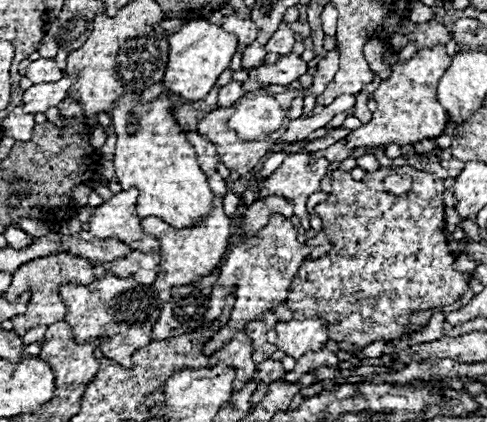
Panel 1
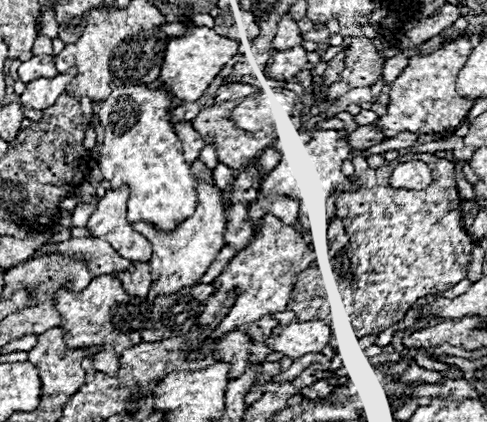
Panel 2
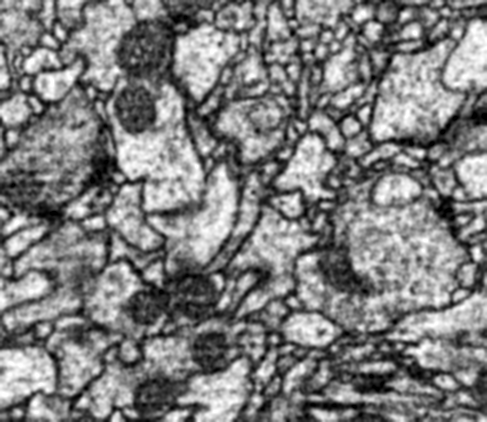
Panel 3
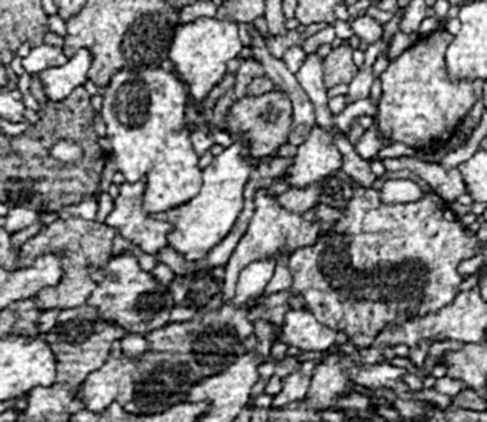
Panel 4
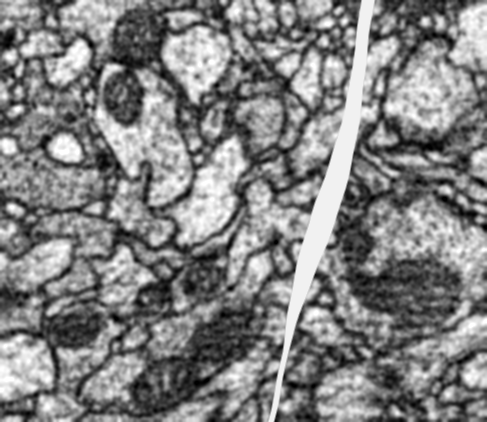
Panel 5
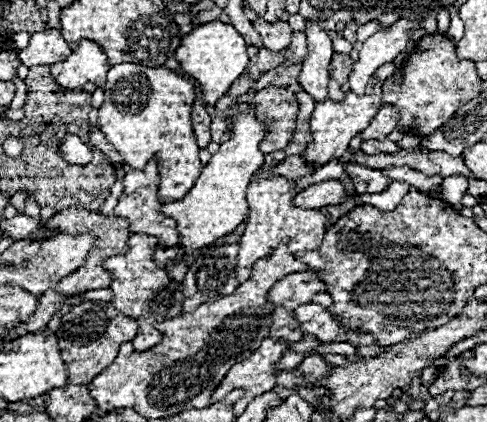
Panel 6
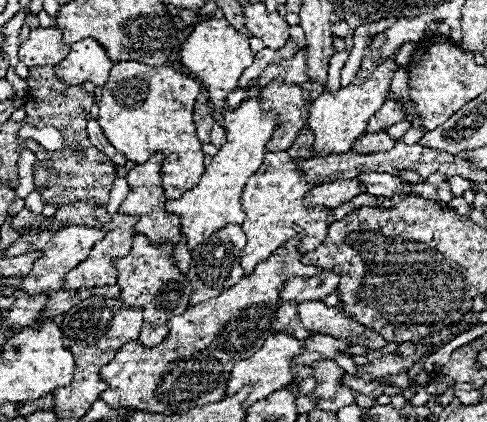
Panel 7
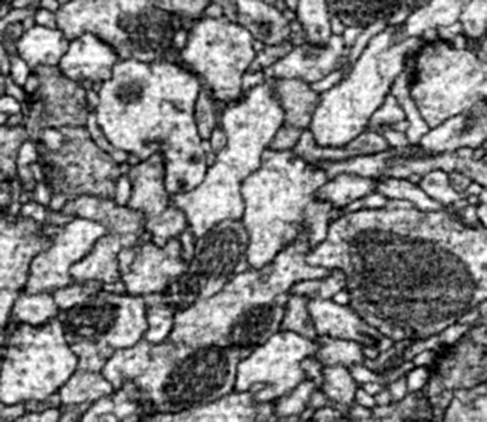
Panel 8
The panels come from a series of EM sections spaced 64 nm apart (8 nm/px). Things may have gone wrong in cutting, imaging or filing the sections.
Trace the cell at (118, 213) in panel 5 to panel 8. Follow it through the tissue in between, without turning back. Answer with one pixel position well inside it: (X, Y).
(164, 222)

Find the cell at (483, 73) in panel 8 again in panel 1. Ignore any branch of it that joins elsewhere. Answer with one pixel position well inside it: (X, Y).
(409, 110)

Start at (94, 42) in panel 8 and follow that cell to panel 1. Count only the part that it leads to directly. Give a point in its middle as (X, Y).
(42, 97)

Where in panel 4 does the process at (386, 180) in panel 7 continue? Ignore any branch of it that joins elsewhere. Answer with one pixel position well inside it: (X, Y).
(354, 165)

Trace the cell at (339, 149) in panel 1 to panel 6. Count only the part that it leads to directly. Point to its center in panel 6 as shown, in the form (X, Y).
(383, 124)

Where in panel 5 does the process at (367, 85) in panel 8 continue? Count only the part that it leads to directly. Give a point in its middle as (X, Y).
(323, 131)

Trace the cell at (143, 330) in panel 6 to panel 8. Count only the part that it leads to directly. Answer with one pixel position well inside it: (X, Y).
(159, 274)

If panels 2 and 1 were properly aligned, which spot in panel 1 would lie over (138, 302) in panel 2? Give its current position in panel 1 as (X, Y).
(151, 288)

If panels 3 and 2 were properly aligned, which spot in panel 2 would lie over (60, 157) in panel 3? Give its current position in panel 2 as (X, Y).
(48, 163)

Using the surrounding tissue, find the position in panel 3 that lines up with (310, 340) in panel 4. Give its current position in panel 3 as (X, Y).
(314, 336)

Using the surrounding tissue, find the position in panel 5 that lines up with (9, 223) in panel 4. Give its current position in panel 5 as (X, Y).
(6, 218)

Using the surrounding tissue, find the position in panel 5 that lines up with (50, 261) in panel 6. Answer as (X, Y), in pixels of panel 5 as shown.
(42, 258)

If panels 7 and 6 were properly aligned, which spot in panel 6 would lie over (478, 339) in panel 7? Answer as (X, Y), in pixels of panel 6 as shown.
(478, 339)

